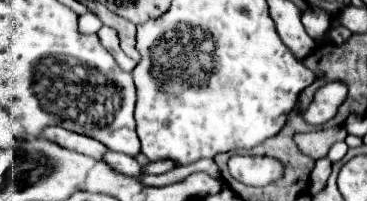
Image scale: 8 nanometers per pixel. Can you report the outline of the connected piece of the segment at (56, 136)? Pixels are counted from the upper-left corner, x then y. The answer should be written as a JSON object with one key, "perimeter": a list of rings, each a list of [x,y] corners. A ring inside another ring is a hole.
{"perimeter":[[[46,127],[42,137],[52,139],[54,143],[60,143],[62,147],[68,147],[72,151],[78,151],[78,153],[98,160],[102,159],[107,151],[107,147],[99,141],[86,137],[86,135],[80,135],[80,133],[74,133],[74,131],[68,131],[64,127]]]}

